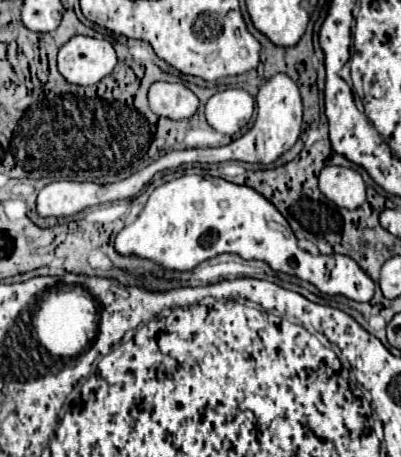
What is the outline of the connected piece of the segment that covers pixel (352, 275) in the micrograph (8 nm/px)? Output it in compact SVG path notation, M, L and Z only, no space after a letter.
M185 174L153 190L137 220L125 226L115 240L119 254L137 254L169 270L193 270L203 260L223 252L239 254L245 260L263 260L273 270L299 276L323 294L343 294L357 302L369 302L373 280L349 256L309 254L297 246L295 234L281 212L251 186L227 182L217 176Z

